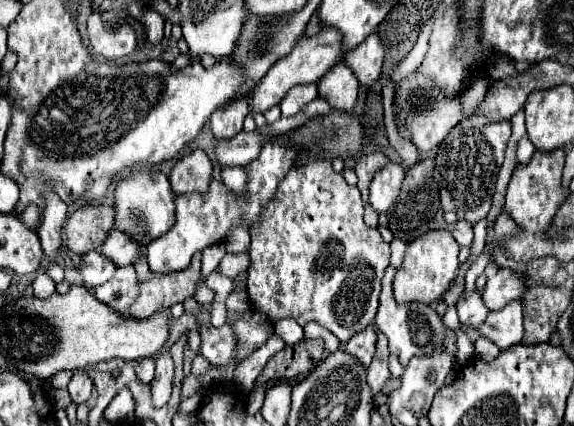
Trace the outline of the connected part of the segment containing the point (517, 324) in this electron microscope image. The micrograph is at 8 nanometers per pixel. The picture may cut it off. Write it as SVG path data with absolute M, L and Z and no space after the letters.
M511 301L499 311L489 311L481 329L467 333L471 341L483 335L491 339L501 351L509 349L511 345L517 345L523 339L523 305L519 301Z

